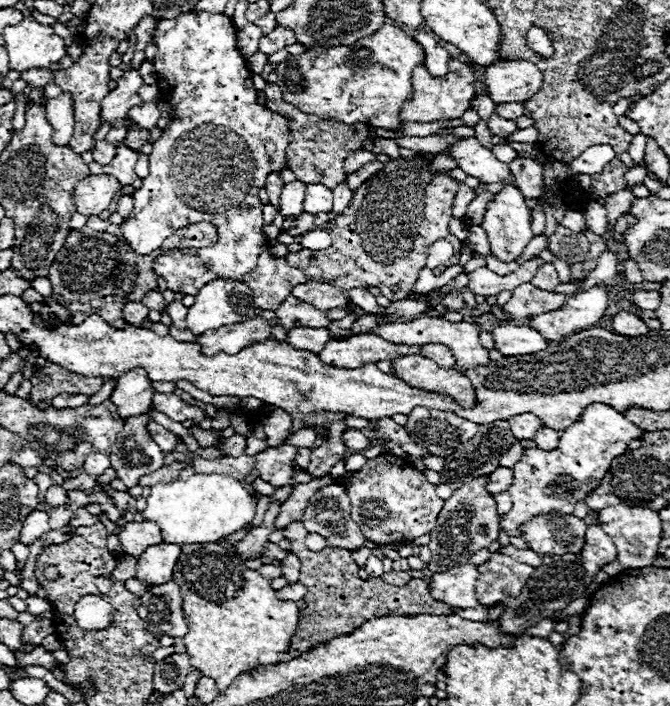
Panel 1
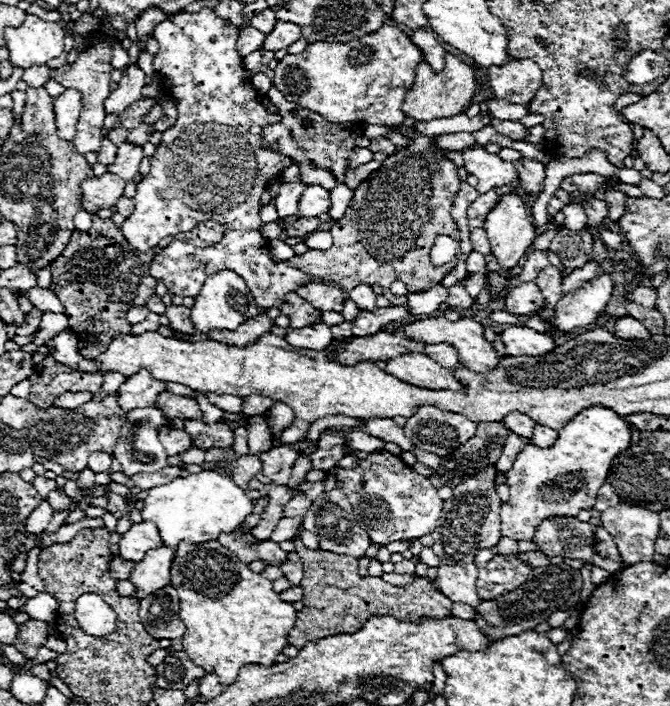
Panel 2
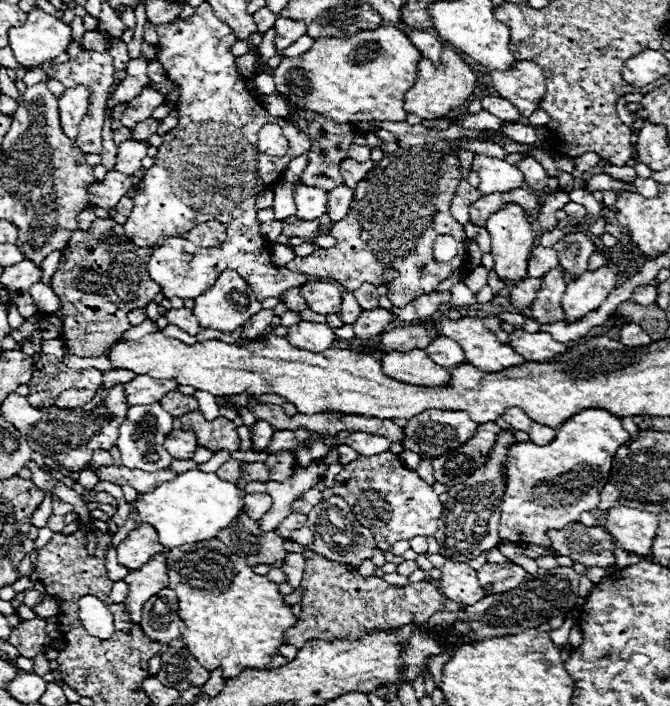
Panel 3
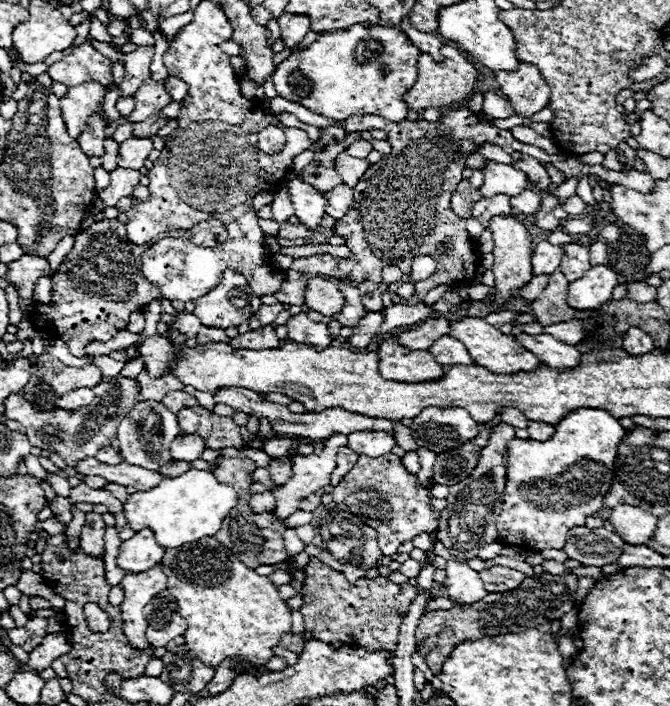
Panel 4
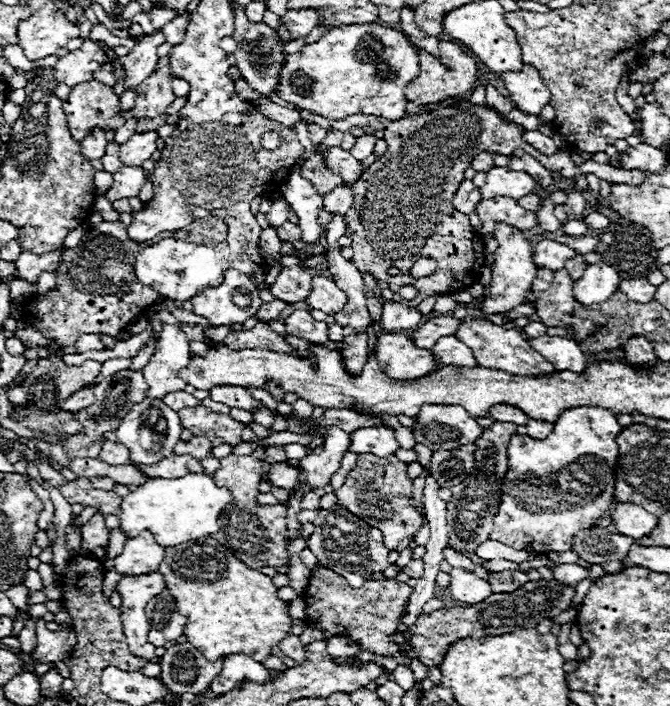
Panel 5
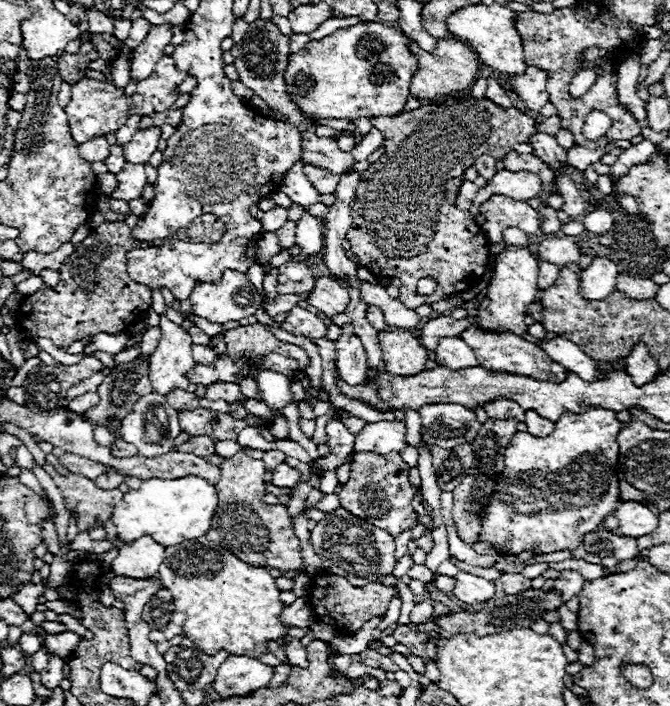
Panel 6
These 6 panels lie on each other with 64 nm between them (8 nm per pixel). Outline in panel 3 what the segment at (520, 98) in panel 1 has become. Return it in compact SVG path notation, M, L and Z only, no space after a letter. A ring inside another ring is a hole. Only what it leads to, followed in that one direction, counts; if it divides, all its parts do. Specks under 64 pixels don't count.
M520 60L512 70L492 70L494 88L502 98L508 98L520 110L520 122L528 124L528 118L538 110L546 94L546 80L538 64Z

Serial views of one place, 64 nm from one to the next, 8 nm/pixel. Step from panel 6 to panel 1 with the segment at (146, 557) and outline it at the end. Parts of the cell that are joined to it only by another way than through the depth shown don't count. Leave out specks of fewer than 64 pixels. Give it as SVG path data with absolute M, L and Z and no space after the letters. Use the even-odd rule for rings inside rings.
M128 522L124 524L122 532L118 534L124 554L138 558L148 546L156 546L162 542L160 528L156 522Z

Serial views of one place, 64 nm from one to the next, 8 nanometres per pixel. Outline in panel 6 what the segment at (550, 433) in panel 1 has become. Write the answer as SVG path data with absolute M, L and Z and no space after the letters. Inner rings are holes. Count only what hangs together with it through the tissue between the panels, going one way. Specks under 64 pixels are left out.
M528 410L526 412L526 426L528 426L528 432L532 436L548 436L552 430L554 430L554 422L548 420L548 418L542 418L540 414L536 414L534 410Z

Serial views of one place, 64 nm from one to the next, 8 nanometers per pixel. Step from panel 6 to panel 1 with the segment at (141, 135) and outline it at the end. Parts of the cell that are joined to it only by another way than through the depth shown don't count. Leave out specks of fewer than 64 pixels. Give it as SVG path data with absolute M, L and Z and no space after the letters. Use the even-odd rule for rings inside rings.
M120 144L118 146L118 152L116 152L116 158L104 166L104 174L110 174L110 176L116 176L116 180L120 180L120 184L132 184L136 174L134 174L134 166L136 166L136 160L138 160L138 152Z

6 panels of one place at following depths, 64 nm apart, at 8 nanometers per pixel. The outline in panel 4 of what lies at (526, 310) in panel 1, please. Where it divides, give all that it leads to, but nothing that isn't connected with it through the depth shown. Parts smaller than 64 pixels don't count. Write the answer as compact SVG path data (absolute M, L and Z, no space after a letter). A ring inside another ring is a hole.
M534 276L532 282L528 282L524 288L520 288L520 298L532 302L540 292L542 292L542 276Z

